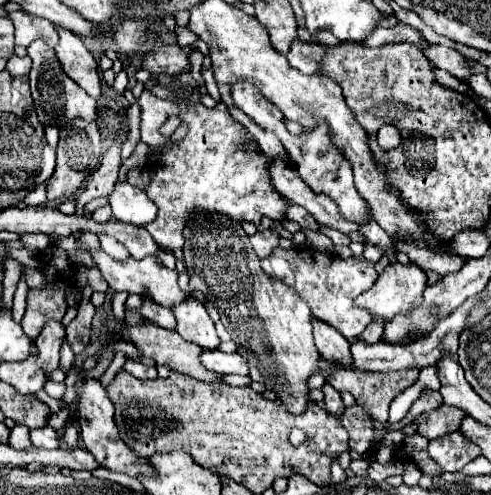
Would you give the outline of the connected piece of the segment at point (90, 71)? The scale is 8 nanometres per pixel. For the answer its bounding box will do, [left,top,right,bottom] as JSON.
[54,31,102,99]

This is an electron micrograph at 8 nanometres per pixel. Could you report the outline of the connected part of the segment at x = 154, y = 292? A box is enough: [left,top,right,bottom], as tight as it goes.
[90,249,190,307]

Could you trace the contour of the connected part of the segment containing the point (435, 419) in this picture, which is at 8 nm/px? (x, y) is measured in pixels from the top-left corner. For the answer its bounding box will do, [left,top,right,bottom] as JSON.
[416,403,466,439]

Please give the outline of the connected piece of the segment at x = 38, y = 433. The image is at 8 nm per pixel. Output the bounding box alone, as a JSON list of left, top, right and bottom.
[30,427,60,449]

